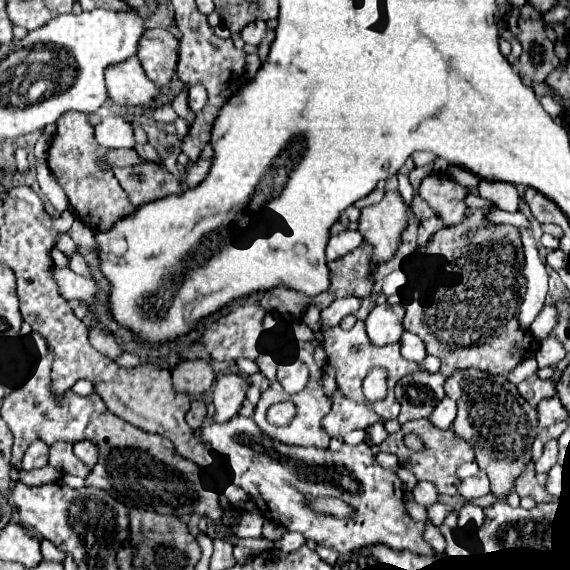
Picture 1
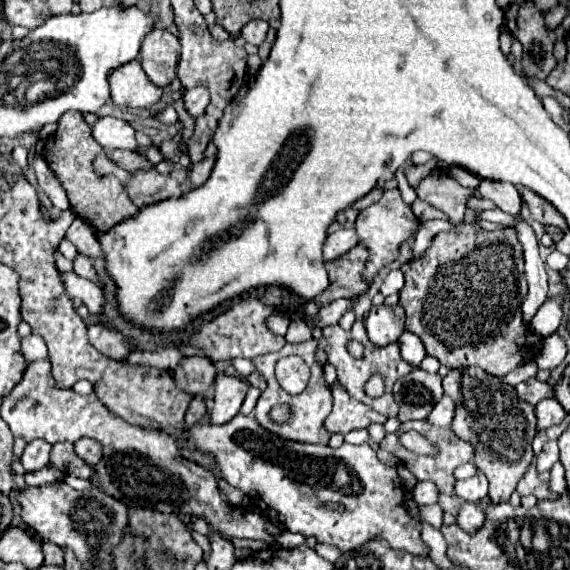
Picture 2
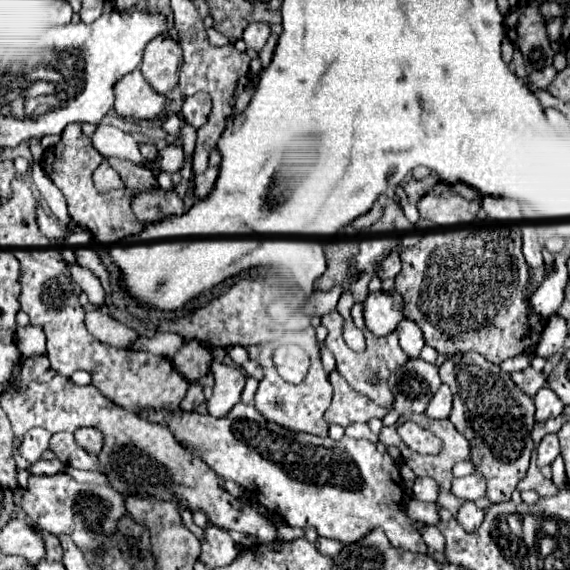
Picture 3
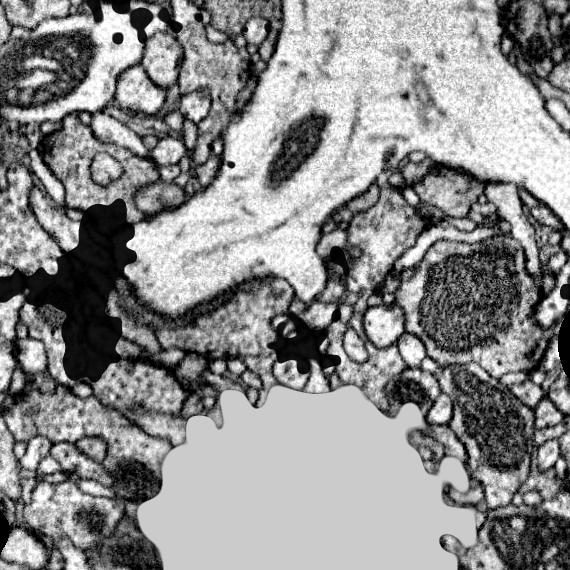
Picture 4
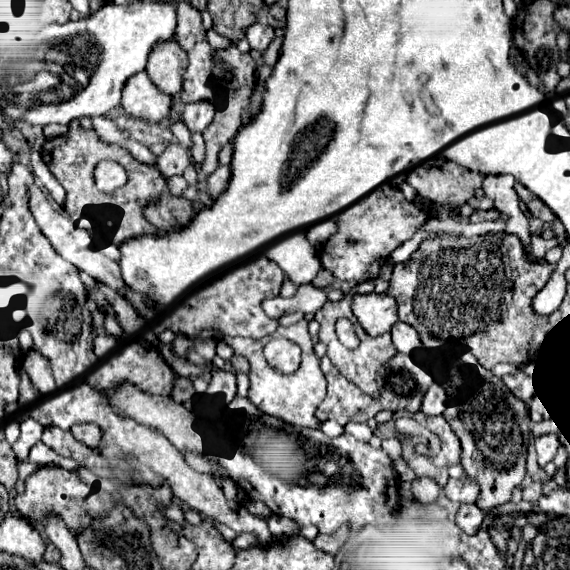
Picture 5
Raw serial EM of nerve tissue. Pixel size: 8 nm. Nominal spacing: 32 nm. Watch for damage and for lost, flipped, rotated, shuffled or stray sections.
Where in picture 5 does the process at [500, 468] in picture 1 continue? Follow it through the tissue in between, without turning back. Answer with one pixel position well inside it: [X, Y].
[492, 427]

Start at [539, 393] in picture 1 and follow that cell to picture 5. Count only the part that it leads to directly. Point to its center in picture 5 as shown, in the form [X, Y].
[520, 385]

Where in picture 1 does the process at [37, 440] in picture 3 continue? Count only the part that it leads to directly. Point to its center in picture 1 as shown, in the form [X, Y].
[36, 457]

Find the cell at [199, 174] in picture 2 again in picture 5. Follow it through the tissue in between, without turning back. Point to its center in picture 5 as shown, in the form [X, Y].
[220, 180]

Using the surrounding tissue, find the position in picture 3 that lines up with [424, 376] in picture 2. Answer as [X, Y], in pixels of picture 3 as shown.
[423, 366]

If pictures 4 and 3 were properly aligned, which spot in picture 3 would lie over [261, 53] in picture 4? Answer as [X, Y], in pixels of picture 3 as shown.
[262, 58]

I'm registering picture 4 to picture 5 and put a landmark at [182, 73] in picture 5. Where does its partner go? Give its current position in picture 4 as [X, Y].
[179, 68]

